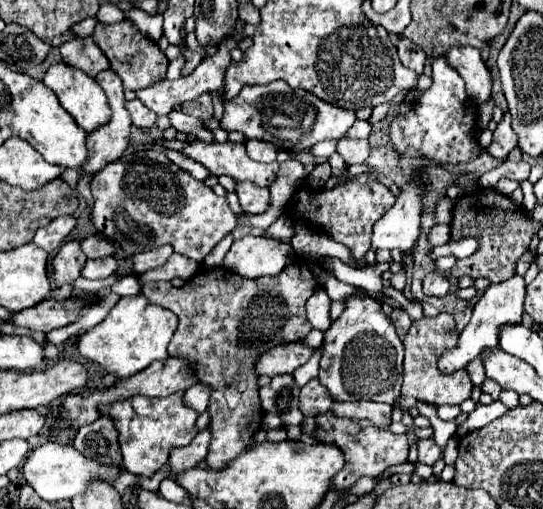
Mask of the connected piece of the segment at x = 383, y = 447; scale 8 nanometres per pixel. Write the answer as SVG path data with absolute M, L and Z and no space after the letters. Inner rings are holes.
M330 412L316 416L316 430L314 430L312 438L320 444L334 444L344 452L344 468L332 478L330 490L352 488L352 484L358 478L362 478L362 476L376 478L388 466L404 464L406 458L408 458L406 434L394 434L378 428L364 428L364 426L360 426L354 420L348 420L348 418L330 418ZM332 420L334 420L336 426L332 426Z

